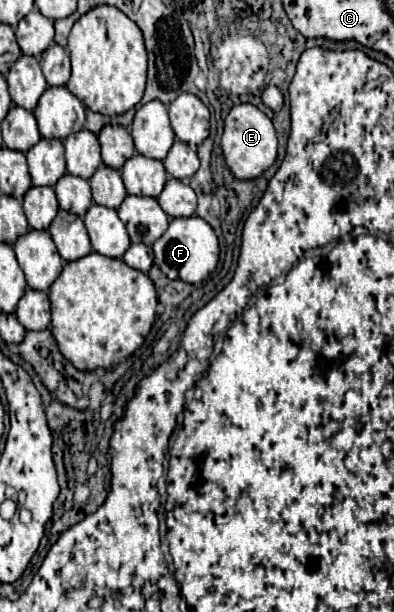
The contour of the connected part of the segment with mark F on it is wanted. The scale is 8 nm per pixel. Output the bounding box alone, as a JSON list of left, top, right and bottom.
[152,216,218,284]

